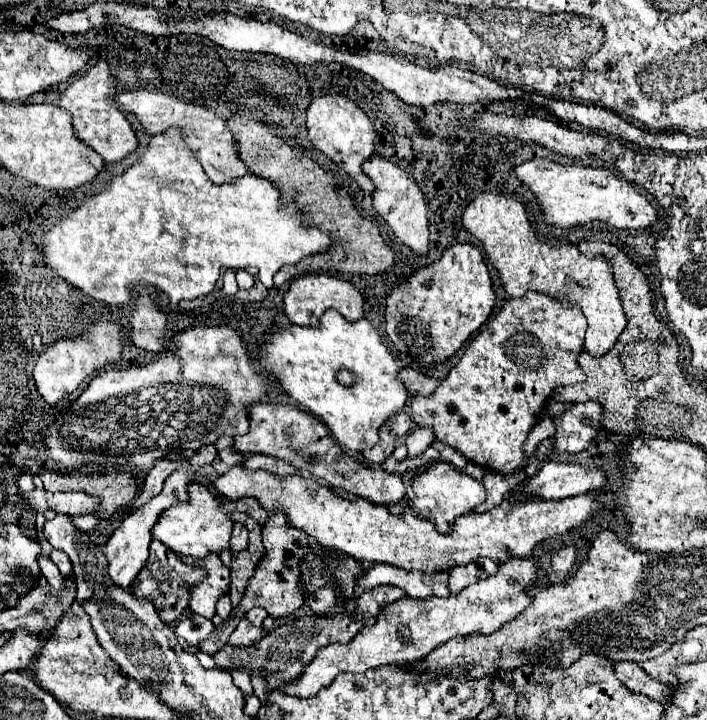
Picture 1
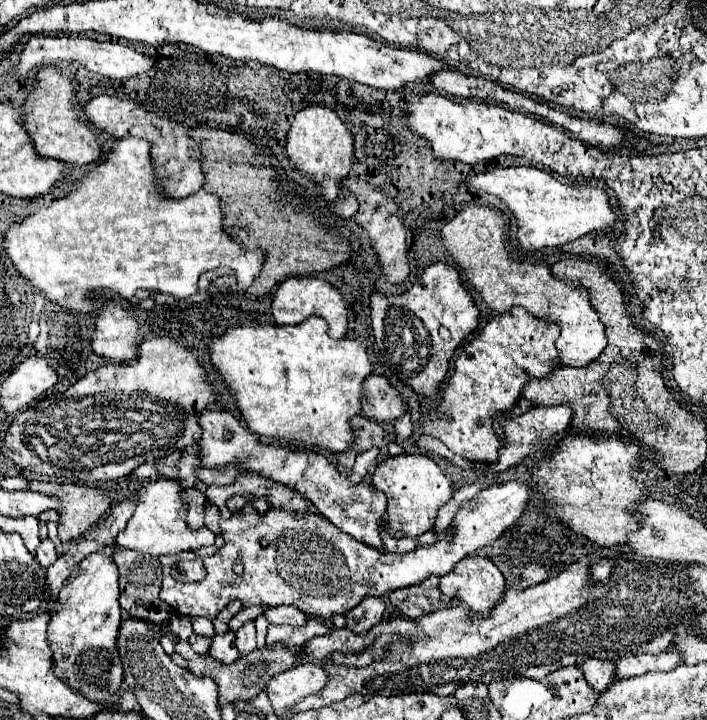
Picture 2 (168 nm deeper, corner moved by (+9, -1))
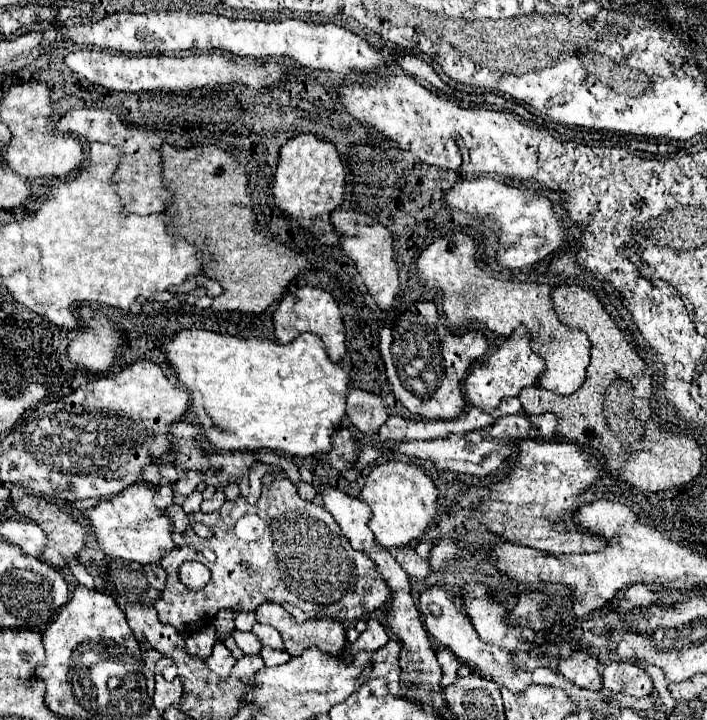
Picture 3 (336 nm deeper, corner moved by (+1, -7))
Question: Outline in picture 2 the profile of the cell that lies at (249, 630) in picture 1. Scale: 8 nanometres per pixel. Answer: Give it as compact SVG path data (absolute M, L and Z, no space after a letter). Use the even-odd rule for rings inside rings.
M226 631L222 635L214 635L212 637L212 647L210 647L210 655L214 659L218 659L220 663L232 663L240 657L236 645L234 645L234 633Z

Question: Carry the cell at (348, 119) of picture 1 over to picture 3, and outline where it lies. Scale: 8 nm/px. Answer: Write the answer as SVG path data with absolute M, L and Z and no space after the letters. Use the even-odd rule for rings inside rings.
M298 135L280 149L280 161L272 179L274 207L300 229L316 237L322 245L338 245L338 231L330 223L330 213L340 207L344 195L344 167L334 143L316 135Z

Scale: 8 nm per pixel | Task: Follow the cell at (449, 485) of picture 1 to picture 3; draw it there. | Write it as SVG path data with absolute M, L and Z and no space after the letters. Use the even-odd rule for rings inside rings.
M388 461L370 471L360 491L360 499L372 509L370 529L376 543L384 549L392 549L404 547L406 543L418 539L424 529L432 525L436 515L438 489L422 467L414 467L412 463Z

